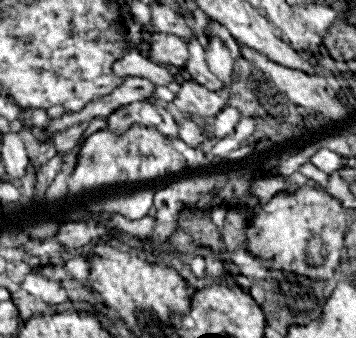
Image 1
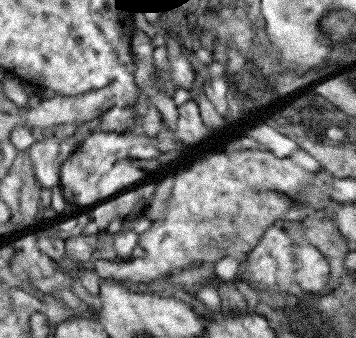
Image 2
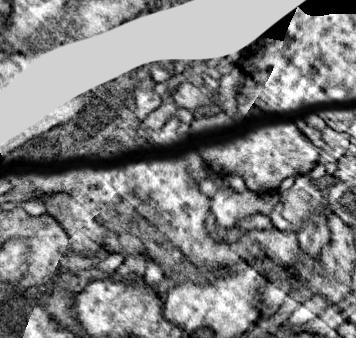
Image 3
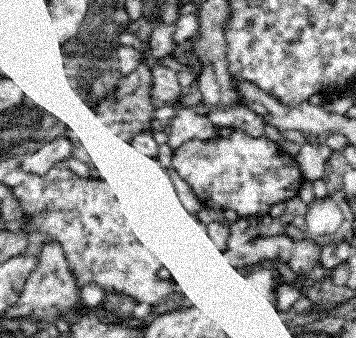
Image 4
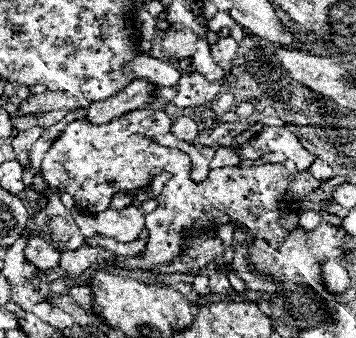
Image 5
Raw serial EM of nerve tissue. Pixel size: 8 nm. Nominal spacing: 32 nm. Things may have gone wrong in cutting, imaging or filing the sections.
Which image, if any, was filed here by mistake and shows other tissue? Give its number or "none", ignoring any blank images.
none

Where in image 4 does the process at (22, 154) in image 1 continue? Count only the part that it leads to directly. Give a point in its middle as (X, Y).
(337, 142)

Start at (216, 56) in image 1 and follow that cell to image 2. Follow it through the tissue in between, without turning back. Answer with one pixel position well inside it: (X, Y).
(216, 91)

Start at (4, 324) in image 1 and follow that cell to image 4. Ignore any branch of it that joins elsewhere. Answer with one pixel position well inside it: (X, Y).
(352, 336)

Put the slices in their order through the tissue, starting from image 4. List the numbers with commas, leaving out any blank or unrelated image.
4, 2, 3, 5, 1

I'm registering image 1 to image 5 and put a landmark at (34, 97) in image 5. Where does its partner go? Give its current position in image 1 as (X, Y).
(48, 121)

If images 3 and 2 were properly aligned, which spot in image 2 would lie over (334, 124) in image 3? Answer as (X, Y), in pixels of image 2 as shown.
(48, 130)

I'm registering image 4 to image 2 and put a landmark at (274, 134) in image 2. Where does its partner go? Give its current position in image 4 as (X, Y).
(45, 151)

